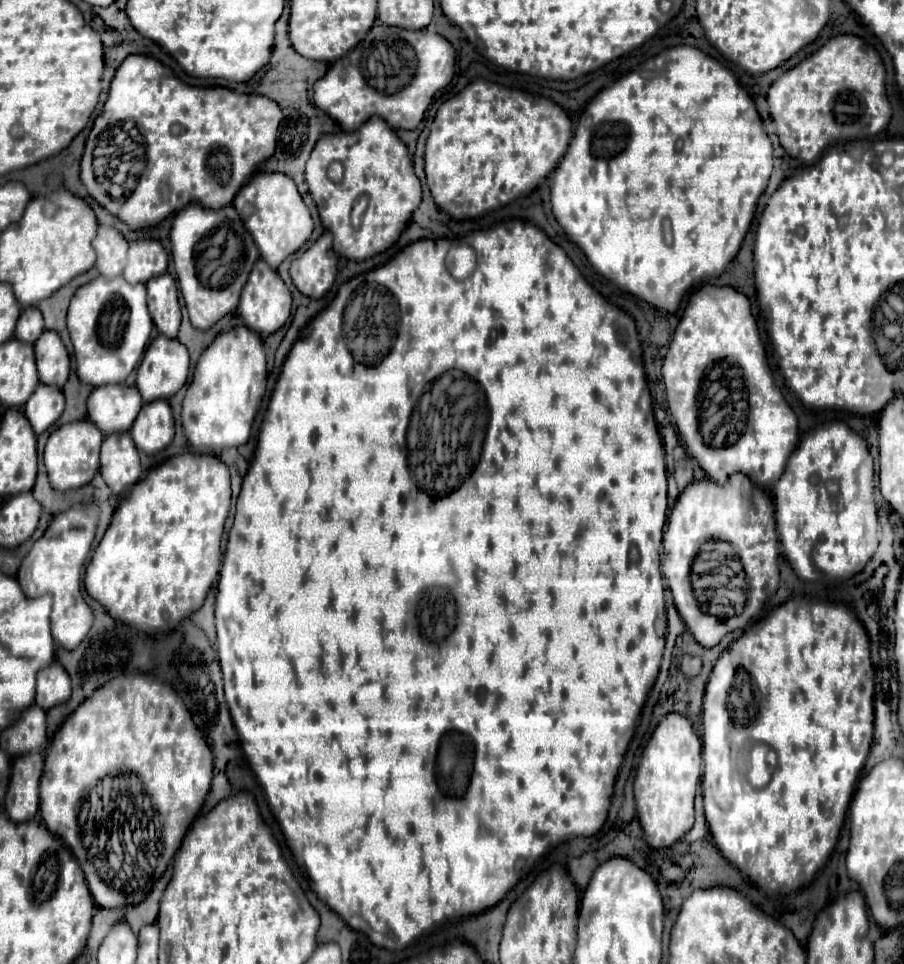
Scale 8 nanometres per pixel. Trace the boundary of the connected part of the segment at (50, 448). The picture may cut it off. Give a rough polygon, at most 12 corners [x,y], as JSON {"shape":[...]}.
{"shape":[[89,420],[49,436],[43,462],[59,492],[89,484],[103,438]]}

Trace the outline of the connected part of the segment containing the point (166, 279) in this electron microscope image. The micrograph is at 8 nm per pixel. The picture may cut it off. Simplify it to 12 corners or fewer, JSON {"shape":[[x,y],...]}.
{"shape":[[169,274],[149,280],[151,320],[167,338],[177,338],[181,308]]}

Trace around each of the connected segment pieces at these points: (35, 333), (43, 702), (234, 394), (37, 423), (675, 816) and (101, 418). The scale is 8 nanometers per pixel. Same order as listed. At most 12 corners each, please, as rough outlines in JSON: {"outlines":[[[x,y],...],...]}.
{"outlines":[[[25,308],[15,338],[35,344],[43,332],[39,308]],[[53,662],[39,672],[35,704],[47,712],[67,702],[71,680]],[[261,336],[199,356],[181,402],[197,454],[247,444],[265,392]],[[37,386],[25,416],[39,436],[65,408],[63,392]],[[659,720],[633,784],[651,850],[693,828],[701,740]],[[95,388],[89,420],[105,434],[129,432],[139,410],[137,388]]]}

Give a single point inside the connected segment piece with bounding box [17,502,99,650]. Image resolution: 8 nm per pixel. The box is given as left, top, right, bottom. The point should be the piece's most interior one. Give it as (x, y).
(54, 565)

